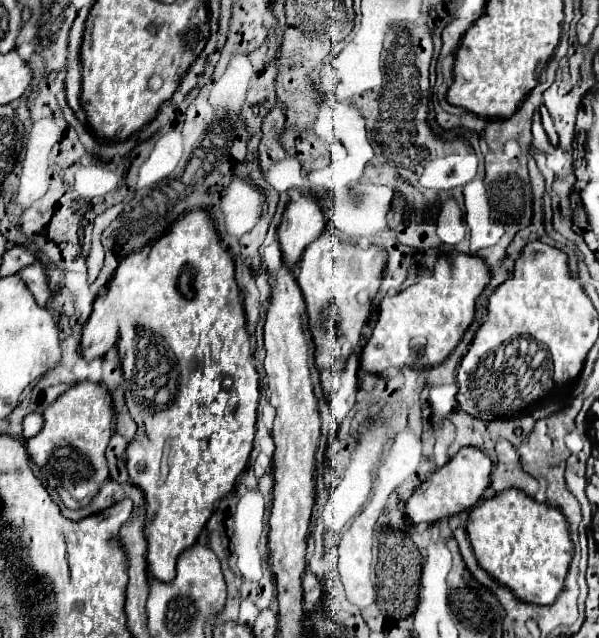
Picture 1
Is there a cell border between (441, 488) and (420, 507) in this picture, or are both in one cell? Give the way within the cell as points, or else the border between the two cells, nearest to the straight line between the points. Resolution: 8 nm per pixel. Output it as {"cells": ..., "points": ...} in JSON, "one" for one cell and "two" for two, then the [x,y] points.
{"cells":"one","points":[[432,500]]}

